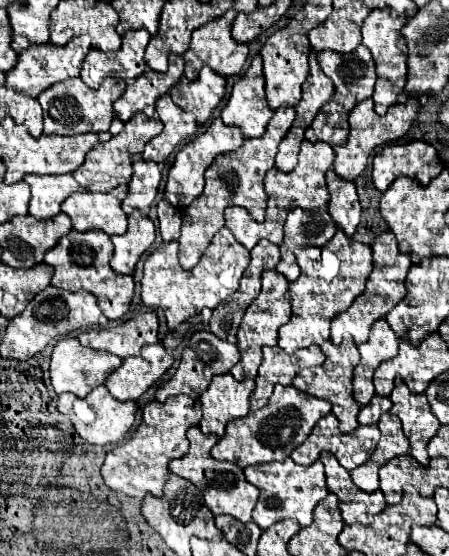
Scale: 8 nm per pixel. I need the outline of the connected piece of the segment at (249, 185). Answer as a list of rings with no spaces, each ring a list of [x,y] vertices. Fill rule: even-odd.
[[[282,106],[280,110],[274,112],[272,120],[266,126],[264,136],[246,138],[240,150],[234,150],[232,154],[220,154],[220,158],[216,158],[216,162],[208,166],[208,170],[204,172],[204,178],[206,178],[204,192],[200,194],[200,198],[196,198],[196,202],[192,202],[182,210],[182,236],[178,238],[178,244],[180,244],[178,256],[180,256],[180,266],[184,270],[192,270],[198,264],[212,236],[222,228],[224,210],[228,206],[242,206],[250,212],[250,216],[256,222],[264,220],[266,202],[268,202],[264,192],[264,176],[274,166],[276,148],[284,138],[284,134],[290,130],[292,122],[294,122],[294,108]]]

